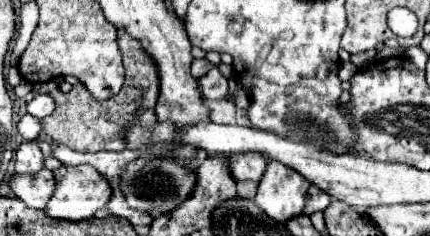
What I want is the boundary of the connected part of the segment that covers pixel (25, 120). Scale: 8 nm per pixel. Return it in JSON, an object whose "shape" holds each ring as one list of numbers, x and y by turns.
{"shape":[[24,115,20,121,18,121,18,133,26,139,26,141,32,141,40,135,42,127,40,127,40,119,32,117,32,115]]}

